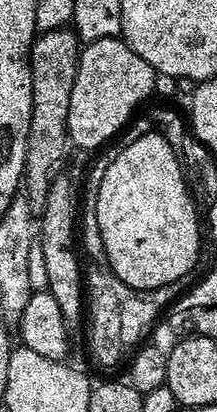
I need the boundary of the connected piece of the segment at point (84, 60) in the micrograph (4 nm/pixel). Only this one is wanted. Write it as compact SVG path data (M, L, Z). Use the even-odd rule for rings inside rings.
M111 36L85 43L80 50L80 61L76 64L74 90L70 90L70 114L68 115L68 139L80 148L100 150L116 131L123 129L133 119L136 107L147 96L153 95L157 72L145 60L134 54L132 47L123 39Z

